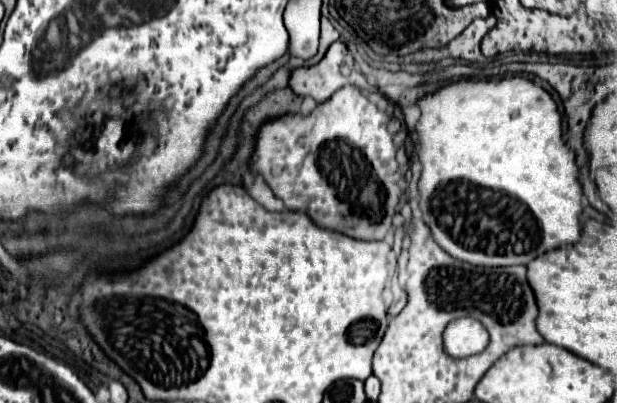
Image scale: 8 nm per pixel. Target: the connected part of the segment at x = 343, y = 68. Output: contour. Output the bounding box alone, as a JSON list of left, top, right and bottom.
[289,40,369,102]

